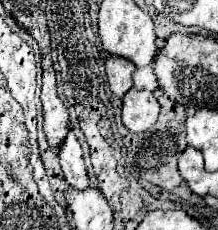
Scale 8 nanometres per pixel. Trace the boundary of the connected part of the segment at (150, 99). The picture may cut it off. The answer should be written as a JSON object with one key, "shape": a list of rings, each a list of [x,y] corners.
{"shape":[[[129,89],[129,93],[123,97],[121,119],[131,133],[147,131],[157,121],[157,115],[159,115],[159,103],[151,91]]]}

